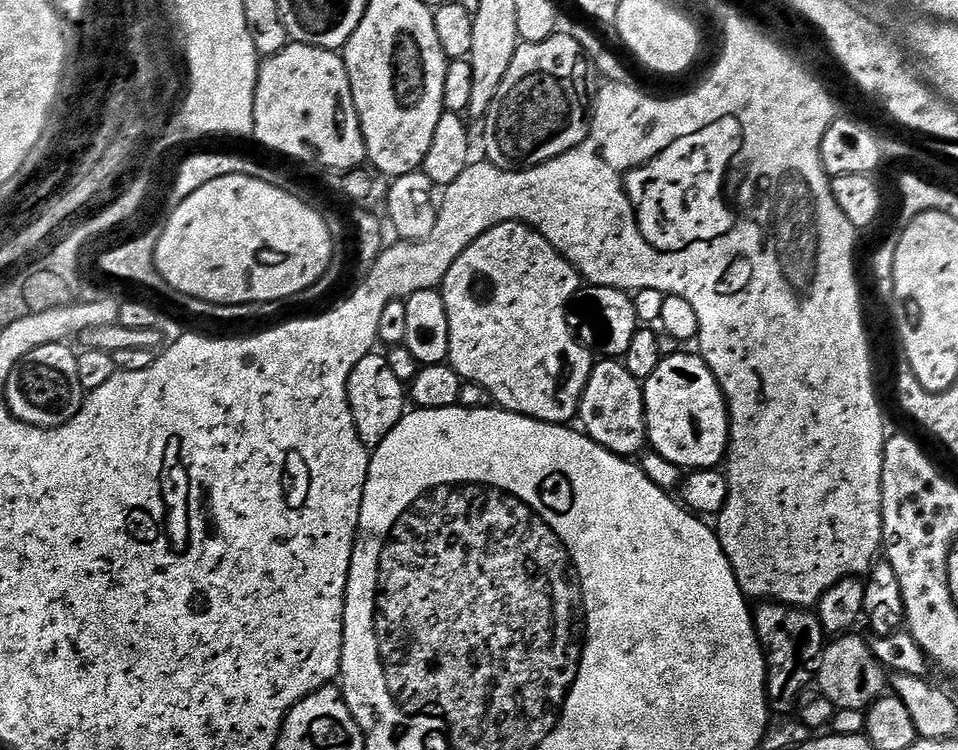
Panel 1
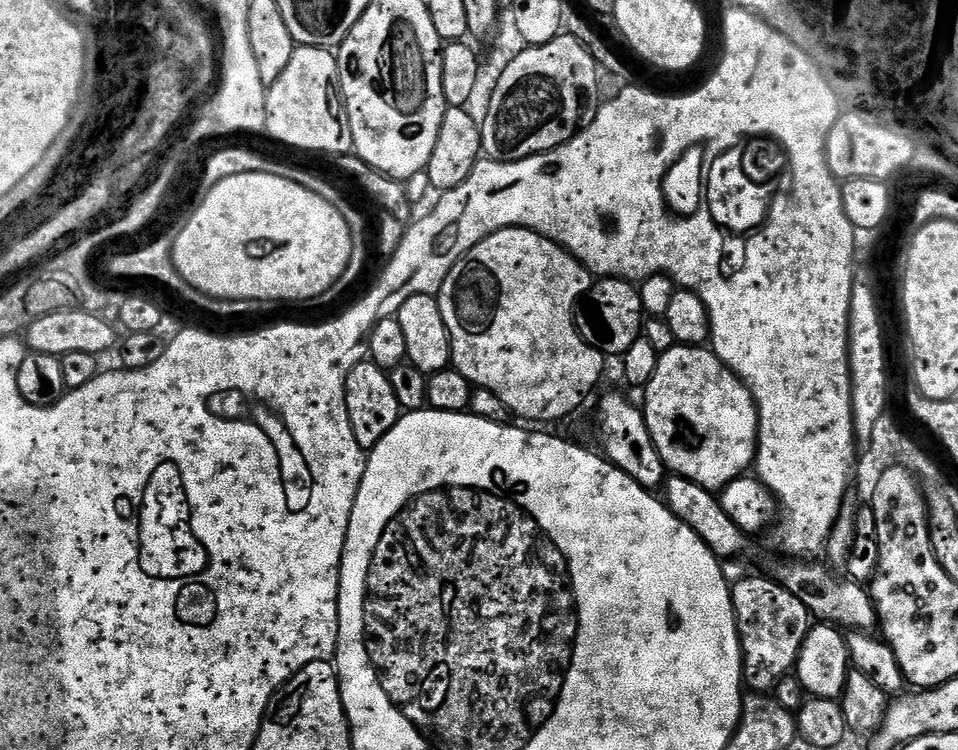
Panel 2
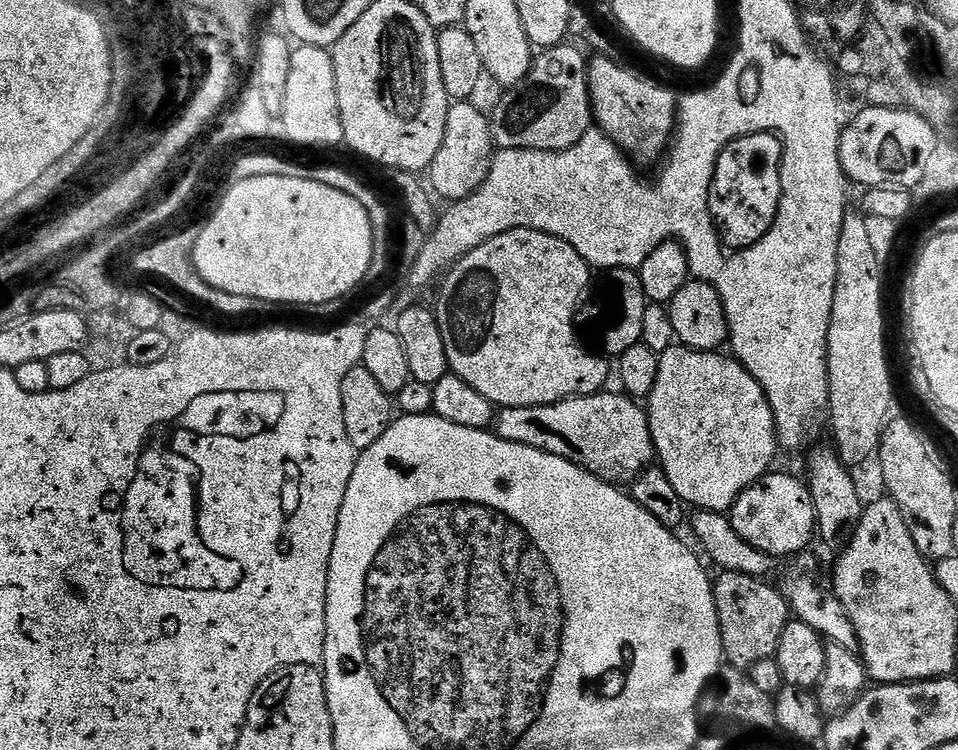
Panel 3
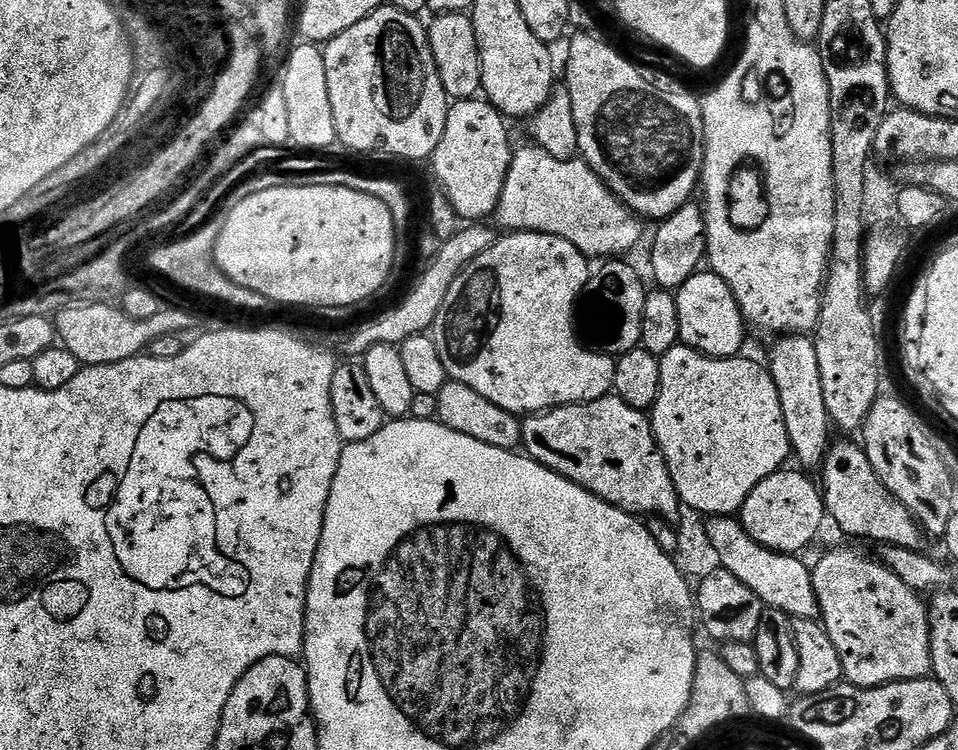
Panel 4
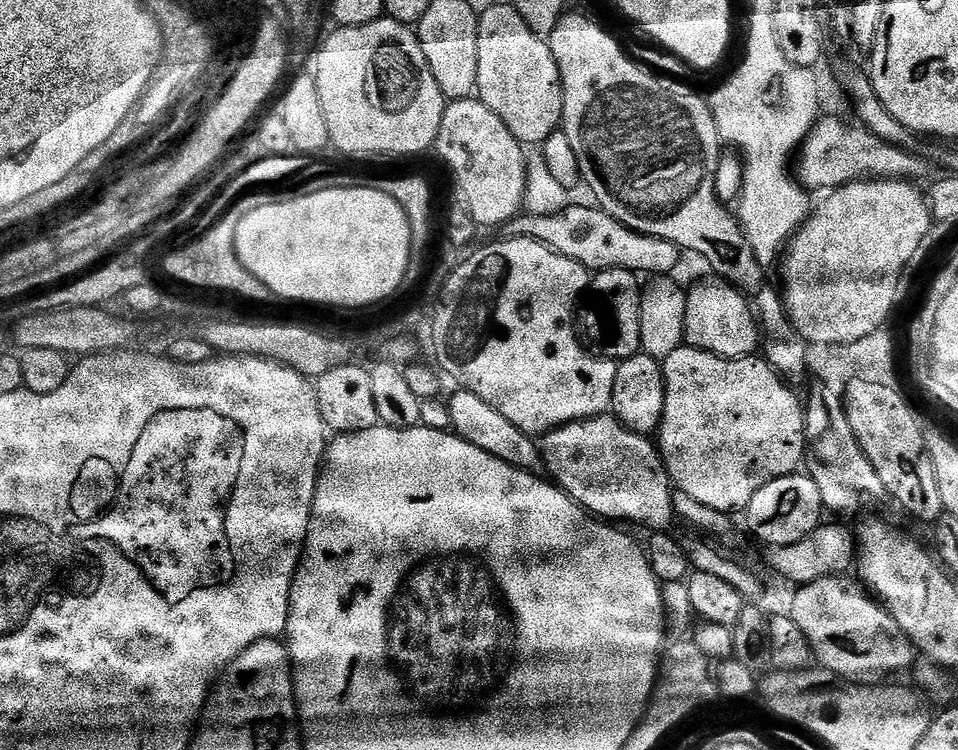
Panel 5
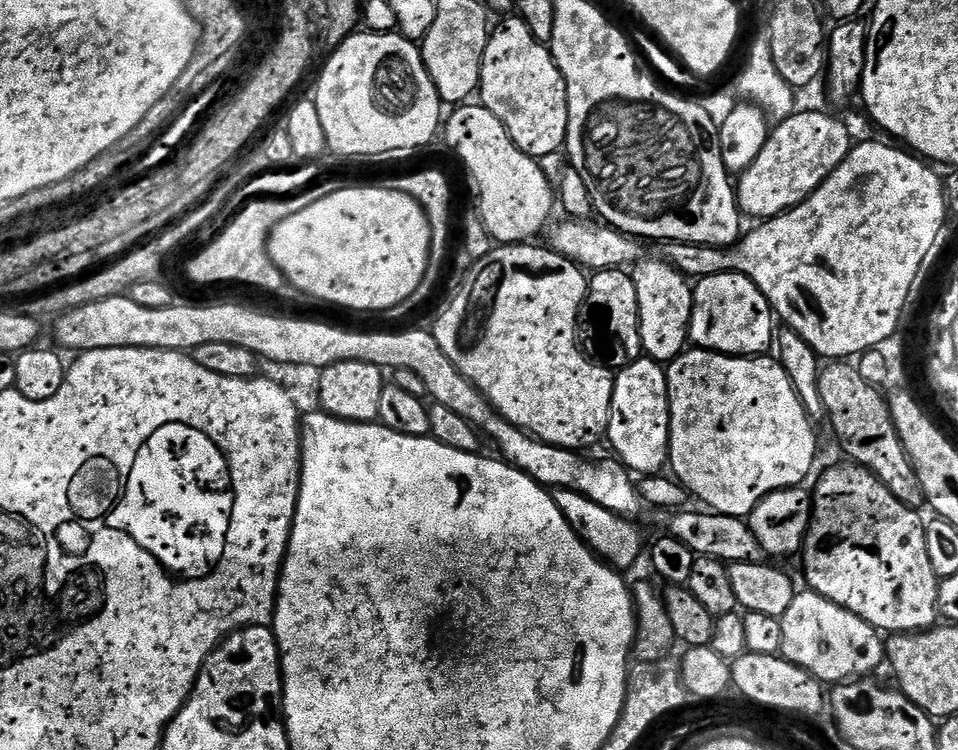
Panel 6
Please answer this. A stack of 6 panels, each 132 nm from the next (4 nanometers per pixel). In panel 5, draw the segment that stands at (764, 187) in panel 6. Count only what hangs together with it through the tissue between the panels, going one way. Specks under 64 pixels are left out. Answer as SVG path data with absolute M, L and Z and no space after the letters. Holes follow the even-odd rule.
M828 114L817 119L812 133L805 138L798 149L794 172L805 189L831 190L840 188L843 184L851 184L853 180L865 178L921 182L920 180L927 181L933 175L931 172L934 172L934 165L915 151L887 144L867 129L861 126L850 128L842 121L835 120L834 117L836 116Z

